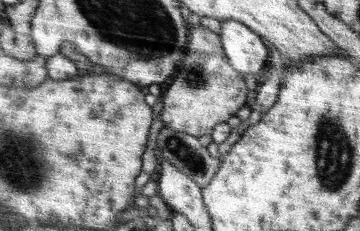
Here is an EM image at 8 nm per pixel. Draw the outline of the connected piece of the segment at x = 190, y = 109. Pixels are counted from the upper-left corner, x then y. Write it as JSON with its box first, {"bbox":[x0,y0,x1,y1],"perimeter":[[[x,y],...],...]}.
{"bbox":[157,26,248,137],"perimeter":[[[192,26],[188,31],[185,54],[175,71],[175,79],[157,108],[164,128],[186,132],[196,137],[211,135],[213,128],[236,116],[239,108],[247,105],[248,89],[244,74],[237,72],[225,56],[220,36],[203,26]]]}

